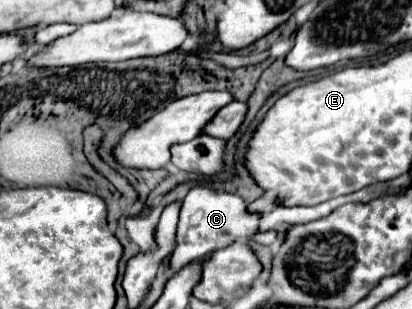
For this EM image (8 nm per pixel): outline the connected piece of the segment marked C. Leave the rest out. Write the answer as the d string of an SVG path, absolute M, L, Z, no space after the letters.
M193 187L181 205L177 225L177 247L171 257L171 273L179 271L191 259L223 249L235 241L247 241L259 233L259 215L247 211L247 203L233 193Z

